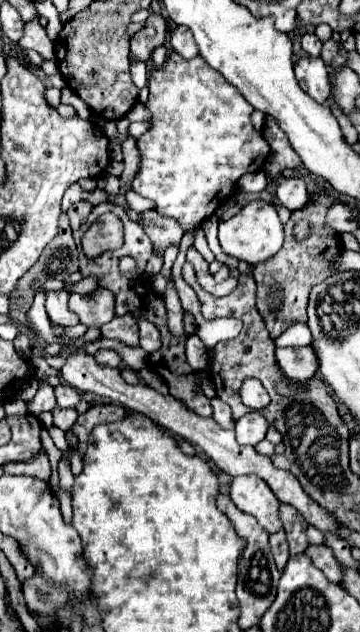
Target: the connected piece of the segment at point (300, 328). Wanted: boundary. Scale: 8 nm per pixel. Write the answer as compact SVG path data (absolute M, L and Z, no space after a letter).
M294 323L290 325L280 337L274 339L276 347L298 347L298 345L310 345L312 341L312 335L310 335L310 329L308 325L304 323Z

